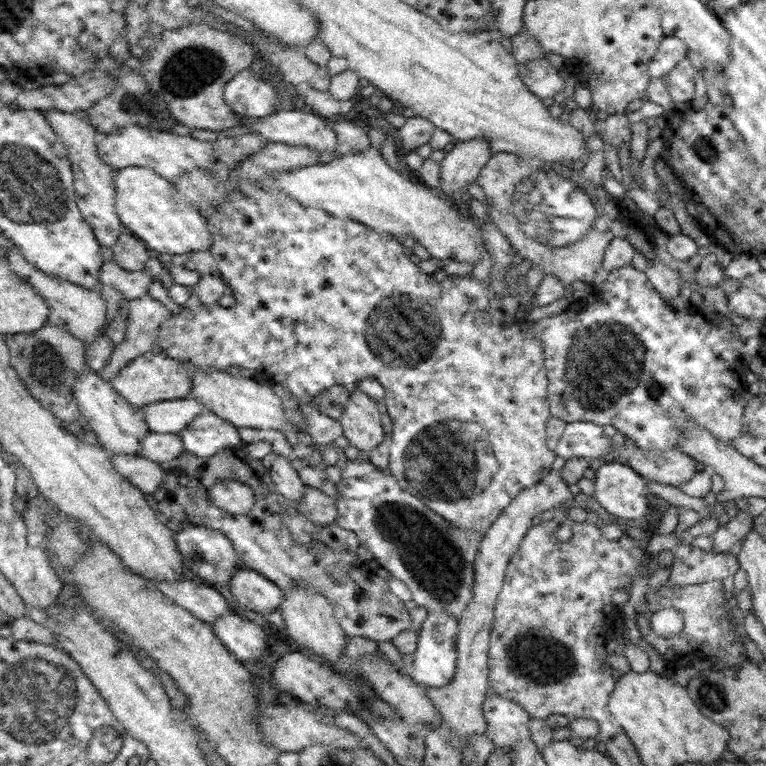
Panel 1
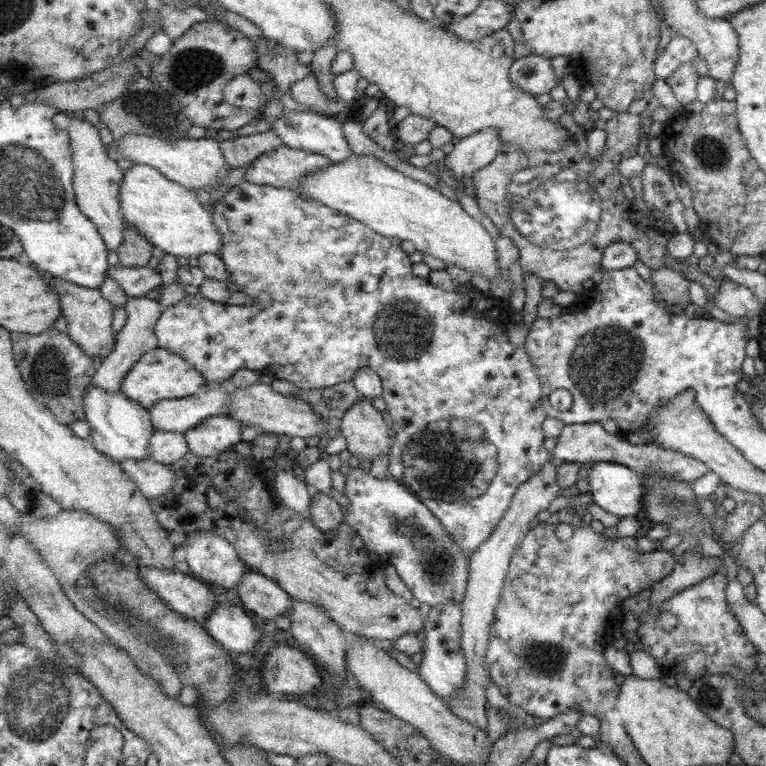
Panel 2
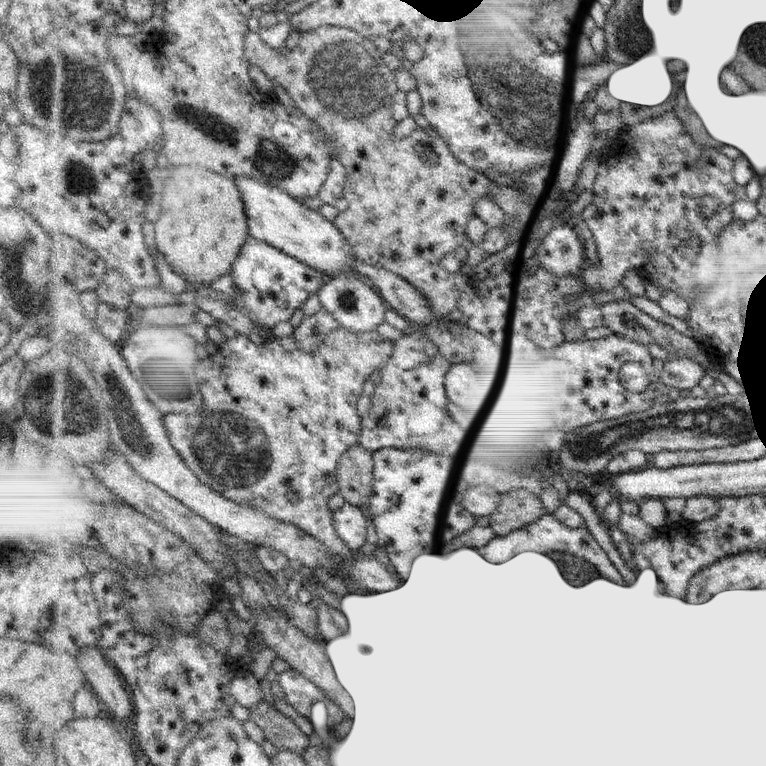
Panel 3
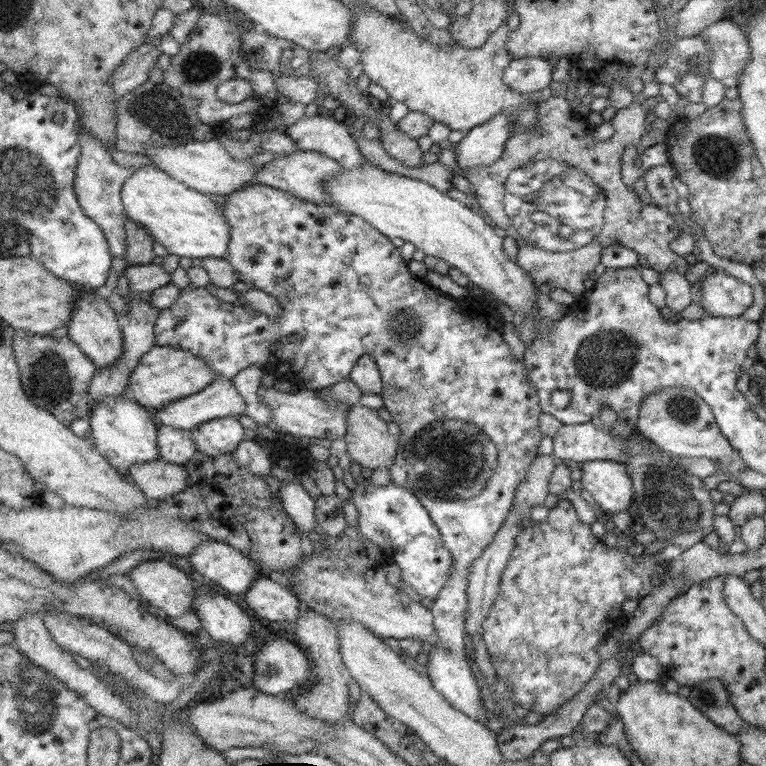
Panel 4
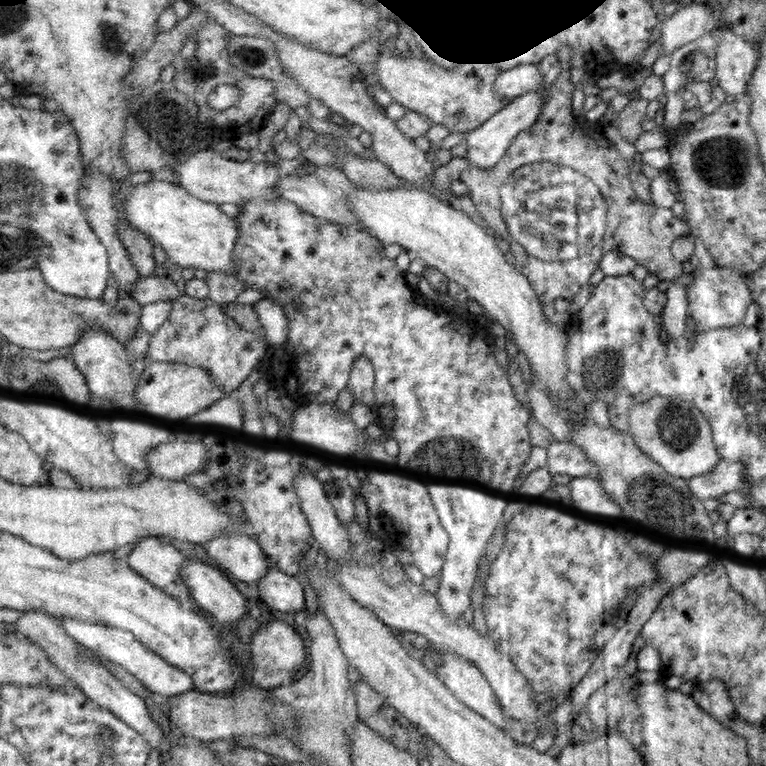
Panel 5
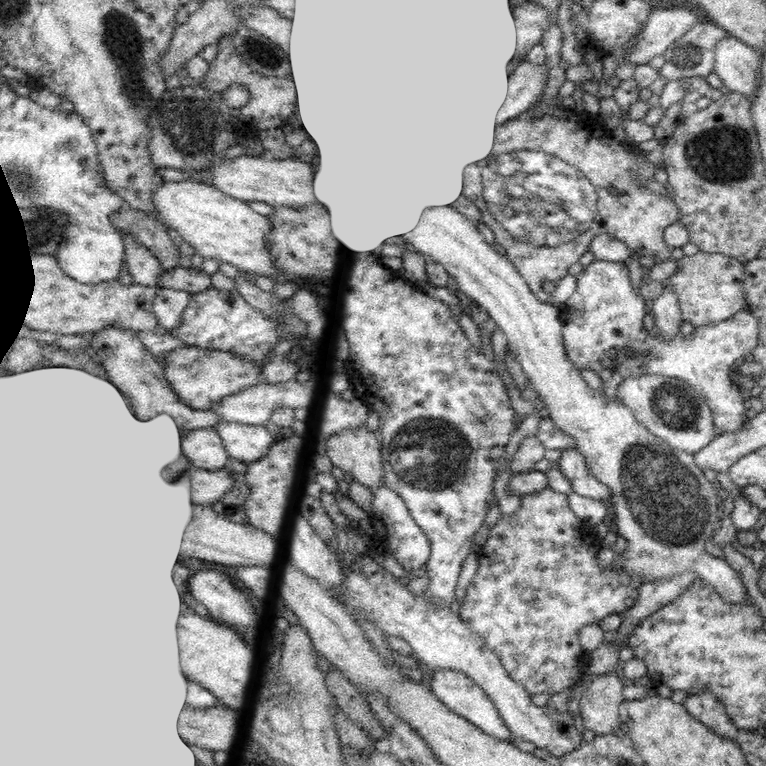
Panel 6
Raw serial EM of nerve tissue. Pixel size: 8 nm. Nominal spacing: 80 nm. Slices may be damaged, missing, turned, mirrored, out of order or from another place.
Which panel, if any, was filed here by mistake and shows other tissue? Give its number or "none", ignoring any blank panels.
3

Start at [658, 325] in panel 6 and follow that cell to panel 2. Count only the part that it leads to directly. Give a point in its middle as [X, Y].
[673, 288]

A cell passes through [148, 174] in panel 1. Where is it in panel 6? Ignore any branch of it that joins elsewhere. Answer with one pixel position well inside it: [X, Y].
[219, 227]

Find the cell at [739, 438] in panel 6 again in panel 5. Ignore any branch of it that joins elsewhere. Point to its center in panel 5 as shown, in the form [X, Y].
[726, 476]

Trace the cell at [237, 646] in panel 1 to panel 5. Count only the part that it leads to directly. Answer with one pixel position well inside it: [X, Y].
[213, 590]

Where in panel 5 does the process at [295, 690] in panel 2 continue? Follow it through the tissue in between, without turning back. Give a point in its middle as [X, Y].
[279, 652]

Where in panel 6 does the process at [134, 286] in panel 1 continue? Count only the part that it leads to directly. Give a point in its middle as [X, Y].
[195, 281]

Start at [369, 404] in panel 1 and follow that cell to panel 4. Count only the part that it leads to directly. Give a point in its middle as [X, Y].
[368, 440]

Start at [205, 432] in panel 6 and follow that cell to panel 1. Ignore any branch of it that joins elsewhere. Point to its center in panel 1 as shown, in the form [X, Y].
[159, 448]

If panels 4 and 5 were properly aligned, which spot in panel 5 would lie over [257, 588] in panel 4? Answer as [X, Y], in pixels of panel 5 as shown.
[260, 574]

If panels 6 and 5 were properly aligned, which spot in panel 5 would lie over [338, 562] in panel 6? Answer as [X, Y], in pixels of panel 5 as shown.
[364, 554]

